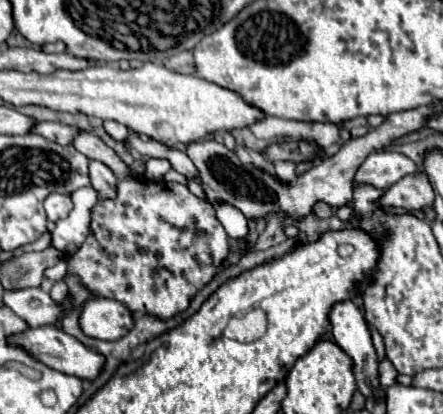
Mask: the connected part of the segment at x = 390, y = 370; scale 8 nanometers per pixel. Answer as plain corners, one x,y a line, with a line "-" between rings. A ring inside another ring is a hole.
388,358
380,360
380,384
386,388
386,386
392,386
396,382
396,370
392,366
392,362

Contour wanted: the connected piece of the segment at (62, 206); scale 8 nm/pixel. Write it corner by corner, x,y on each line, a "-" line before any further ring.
50,194
44,200
48,220
54,220
54,222
60,220
60,218
66,218
66,214
70,212
70,206
74,206
70,194

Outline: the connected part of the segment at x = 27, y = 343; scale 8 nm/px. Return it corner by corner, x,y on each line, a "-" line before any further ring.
40,326
38,330
26,328
22,334
10,334
10,338
6,338
6,342
10,342
10,346
18,346
18,348
26,350
34,360
38,360
54,370
60,370
64,374
72,374
72,376
78,376
84,380
94,380
104,364
102,354
86,348
74,336
68,336
66,332
58,330
56,326

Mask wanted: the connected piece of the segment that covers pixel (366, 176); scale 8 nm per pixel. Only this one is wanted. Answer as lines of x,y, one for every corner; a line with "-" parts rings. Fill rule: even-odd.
374,152
368,154
366,160
358,166
354,176
354,186
368,184
374,188
390,188
406,174
418,172
418,166
398,152

